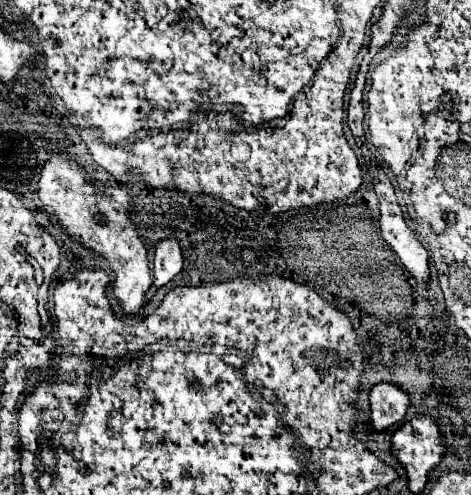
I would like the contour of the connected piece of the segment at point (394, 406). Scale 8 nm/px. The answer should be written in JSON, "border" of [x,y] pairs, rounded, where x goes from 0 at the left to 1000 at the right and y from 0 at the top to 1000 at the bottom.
{"border":[[[803,774],[786,790],[786,855],[798,871],[854,851],[870,822],[870,794],[837,774]]]}

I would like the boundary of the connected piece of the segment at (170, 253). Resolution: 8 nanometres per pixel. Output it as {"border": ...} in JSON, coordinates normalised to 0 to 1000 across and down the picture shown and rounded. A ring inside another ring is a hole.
{"border":[[[352,479],[344,487],[335,487],[331,495],[331,511],[327,511],[327,572],[318,592],[310,596],[314,604],[327,596],[327,588],[340,576],[361,572],[386,543],[386,507],[378,495],[374,479]]]}

